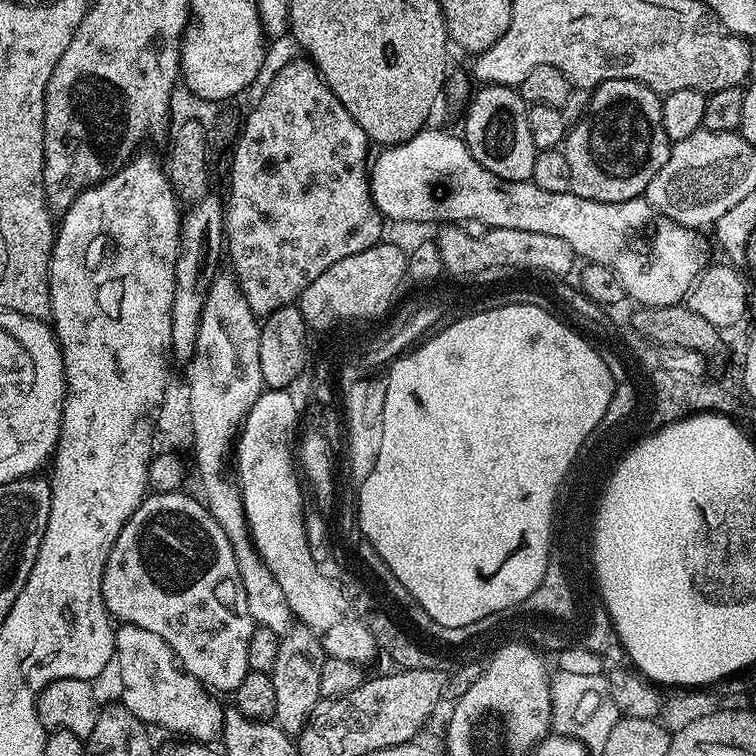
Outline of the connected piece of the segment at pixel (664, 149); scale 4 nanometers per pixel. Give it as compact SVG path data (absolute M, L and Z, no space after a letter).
M607 80L591 89L586 115L569 127L562 145L566 162L570 162L571 192L594 202L615 204L643 197L654 174L666 166L666 158L670 158L671 149L666 126L662 126L661 93L633 80Z

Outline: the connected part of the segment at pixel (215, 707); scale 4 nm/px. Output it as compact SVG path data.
M133 624L115 629L114 657L120 670L122 697L120 702L135 717L149 726L162 726L182 734L195 743L217 743L224 732L224 709L219 700L200 680L177 663L176 656L158 634Z

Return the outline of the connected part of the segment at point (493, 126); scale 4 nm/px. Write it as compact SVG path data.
M489 84L479 90L481 92L477 96L475 93L467 105L469 108L464 116L464 132L462 131L464 145L468 147L472 157L495 176L501 176L503 180L531 181L538 149L534 146L534 138L530 138L529 105L525 104L515 87L507 84Z

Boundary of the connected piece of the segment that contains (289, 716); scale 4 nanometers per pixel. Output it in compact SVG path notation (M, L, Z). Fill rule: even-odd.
M294 626L280 638L278 659L274 661L271 678L274 684L276 712L274 723L287 736L296 738L304 729L304 723L310 718L314 706L322 697L322 662L326 653L322 642L309 628Z

